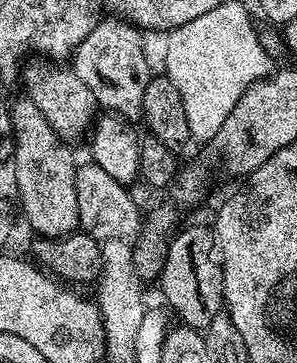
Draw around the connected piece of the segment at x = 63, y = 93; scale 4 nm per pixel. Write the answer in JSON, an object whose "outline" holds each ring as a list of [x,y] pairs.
{"outline":[[[34,58],[27,61],[20,72],[20,80],[26,90],[25,95],[32,100],[48,124],[68,144],[80,139],[93,127],[93,122],[98,114],[98,105],[92,90],[80,76],[76,76],[69,67],[60,68],[53,61]]]}

